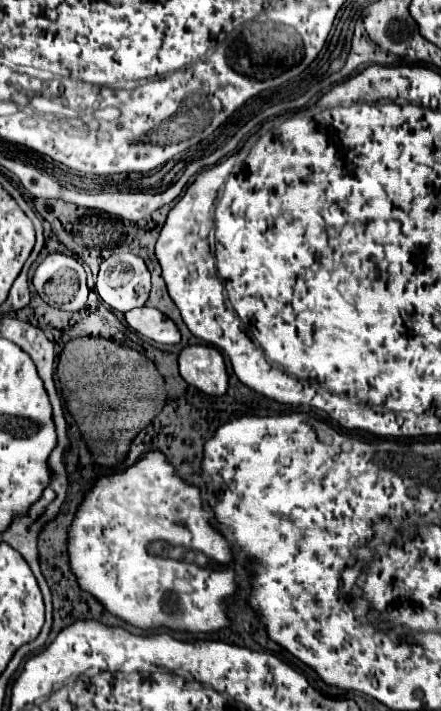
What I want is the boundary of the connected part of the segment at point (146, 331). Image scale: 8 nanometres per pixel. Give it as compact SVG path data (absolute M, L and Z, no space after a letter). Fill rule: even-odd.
M134 308L126 312L126 322L142 336L158 342L158 344L178 344L180 342L180 330L176 324L164 316L156 308Z

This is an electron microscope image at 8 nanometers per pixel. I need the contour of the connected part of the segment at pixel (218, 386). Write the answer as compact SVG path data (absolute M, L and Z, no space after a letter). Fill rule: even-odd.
M186 346L178 356L180 376L210 396L222 396L228 388L228 374L222 354L214 346Z

